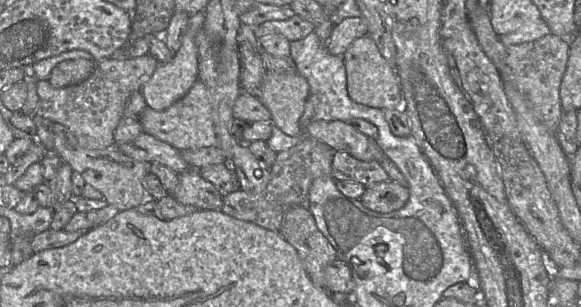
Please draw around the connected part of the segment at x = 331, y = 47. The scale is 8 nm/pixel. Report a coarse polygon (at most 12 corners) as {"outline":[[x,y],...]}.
{"outline":[[362,16],[334,25],[326,47],[343,57],[351,43],[368,35]]}

